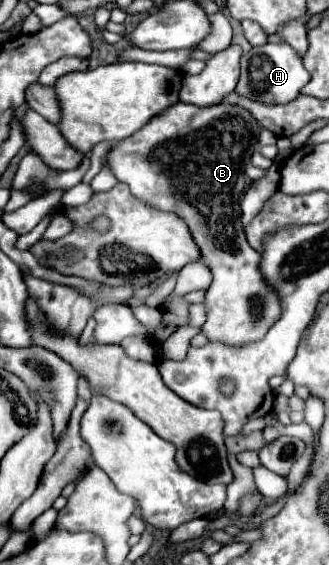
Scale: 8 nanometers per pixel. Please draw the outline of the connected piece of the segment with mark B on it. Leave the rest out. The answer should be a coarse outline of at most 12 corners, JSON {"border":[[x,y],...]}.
{"border":[[179,101],[107,165],[187,223],[213,281],[207,339],[279,319],[239,197],[259,121]]}

